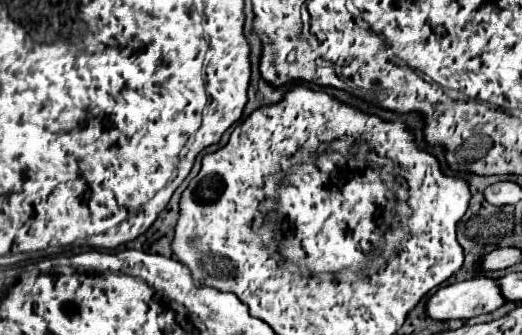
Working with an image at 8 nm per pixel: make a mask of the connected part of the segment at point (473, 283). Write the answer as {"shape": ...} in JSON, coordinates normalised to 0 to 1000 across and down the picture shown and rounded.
{"shape":[[[908,827],[858,857],[843,857],[816,904],[816,934],[828,952],[900,952],[939,934],[969,904],[954,833]]]}

